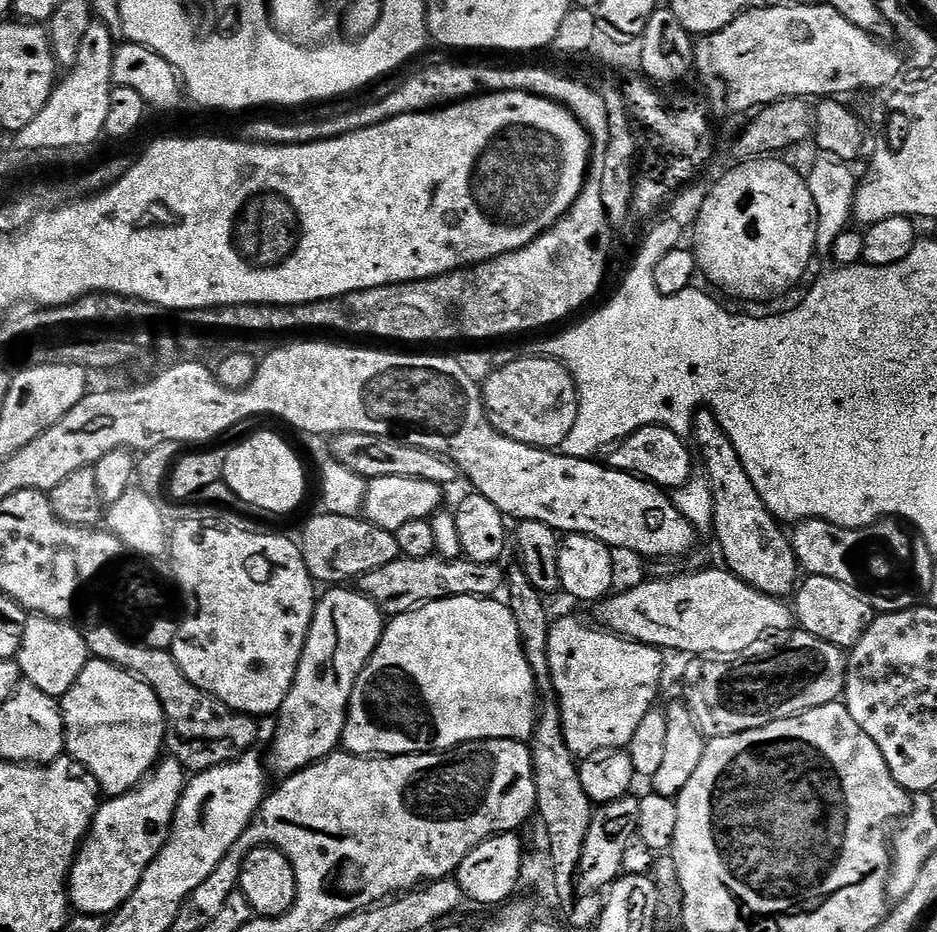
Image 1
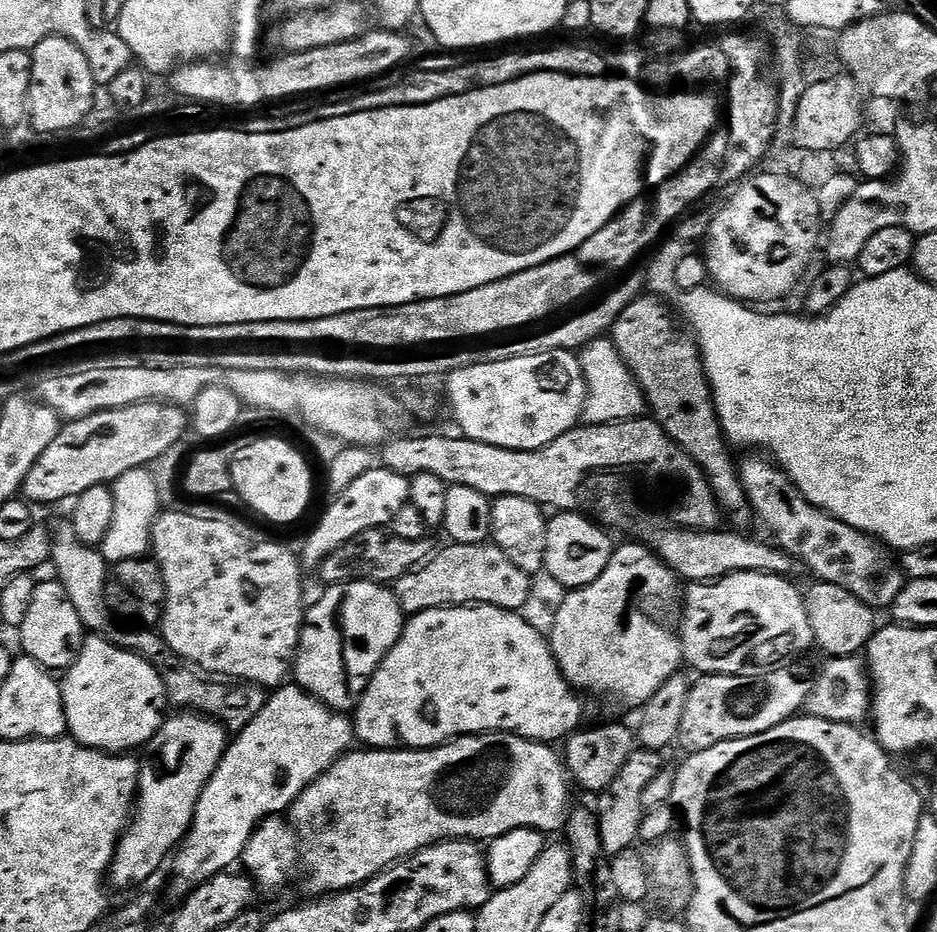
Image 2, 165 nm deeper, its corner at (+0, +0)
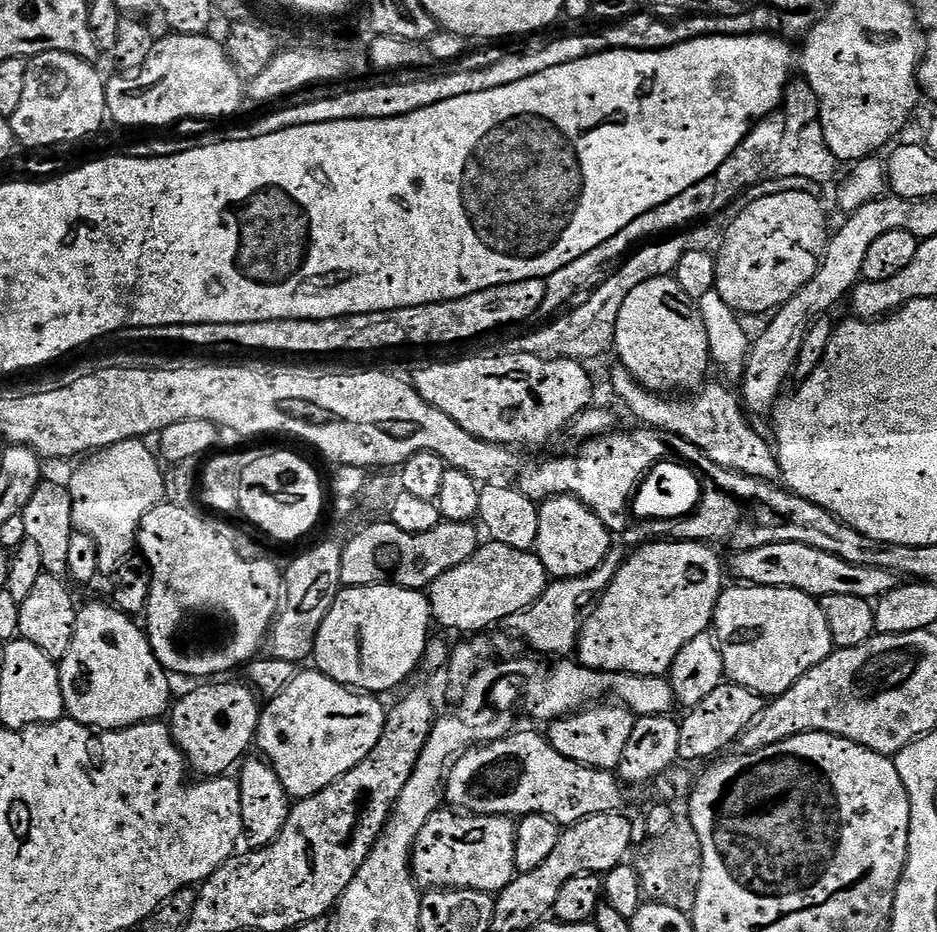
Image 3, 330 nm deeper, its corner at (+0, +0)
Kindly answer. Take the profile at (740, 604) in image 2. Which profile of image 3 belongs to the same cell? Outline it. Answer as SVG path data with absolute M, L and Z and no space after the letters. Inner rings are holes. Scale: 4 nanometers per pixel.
M728 586L720 593L714 617L714 635L716 643L720 645L725 677L731 683L757 692L765 698L786 694L792 689L794 682L798 682L798 678L821 664L834 651L830 626L826 626L826 614L822 614L820 600L793 588L736 587L740 588Z

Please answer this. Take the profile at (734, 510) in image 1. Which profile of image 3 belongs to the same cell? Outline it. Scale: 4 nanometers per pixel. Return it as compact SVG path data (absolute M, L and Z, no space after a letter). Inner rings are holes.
M675 275L651 276L646 282L642 282L642 286L634 286L634 290L630 290L630 294L626 294L626 298L622 302L622 310L618 310L614 356L620 359L617 360L619 367L626 369L643 388L649 388L651 392L659 392L661 394L692 394L705 383L706 377L704 375L707 374L708 364L710 365L712 360L712 351L710 350L710 342L706 334L706 326L700 313L699 303L692 300L690 294L686 294L686 290L682 290L682 286L678 286Z

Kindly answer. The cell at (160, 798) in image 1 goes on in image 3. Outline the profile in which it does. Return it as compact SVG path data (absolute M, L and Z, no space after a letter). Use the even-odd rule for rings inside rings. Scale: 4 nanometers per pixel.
M224 682L201 683L204 684L201 688L196 688L193 692L186 693L180 701L177 699L170 708L172 736L180 747L180 753L186 757L187 767L191 771L193 768L198 774L197 777L200 778L220 778L231 773L228 771L232 767L235 769L249 755L248 747L250 749L253 747L256 731L258 731L262 704L257 693L242 682L241 684L220 683Z

